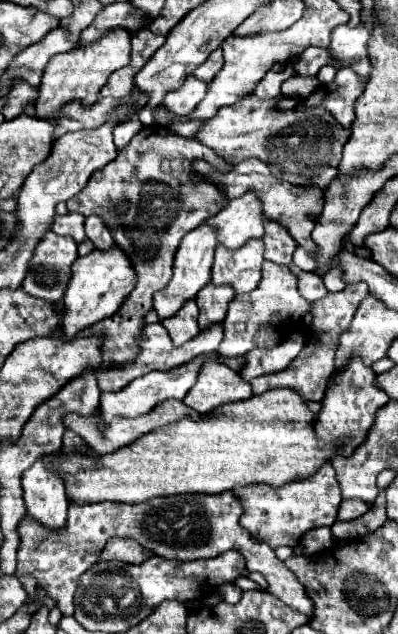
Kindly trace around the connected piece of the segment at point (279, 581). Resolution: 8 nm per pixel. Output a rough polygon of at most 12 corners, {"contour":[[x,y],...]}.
{"contour":[[218,495],[70,503],[66,529],[20,523],[16,577],[74,613],[110,537],[196,561],[236,549],[268,591],[312,617],[274,551]]}

